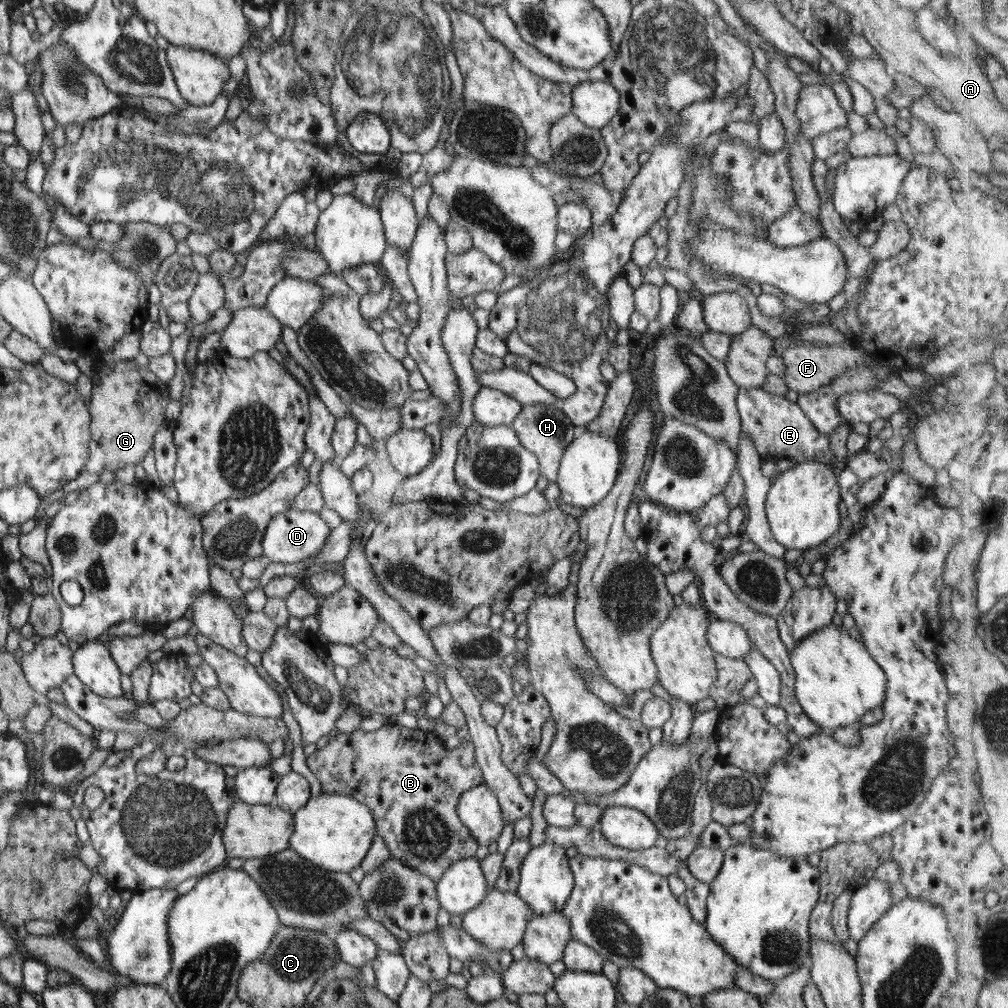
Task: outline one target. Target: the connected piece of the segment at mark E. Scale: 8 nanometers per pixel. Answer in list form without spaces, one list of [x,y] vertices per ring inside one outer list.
[[[739,389],[736,399],[741,418],[742,433],[753,438],[754,446],[762,459],[791,459],[793,462],[816,461],[832,465],[833,452],[829,447],[829,435],[820,432],[808,415],[793,400],[766,392],[763,389]]]

